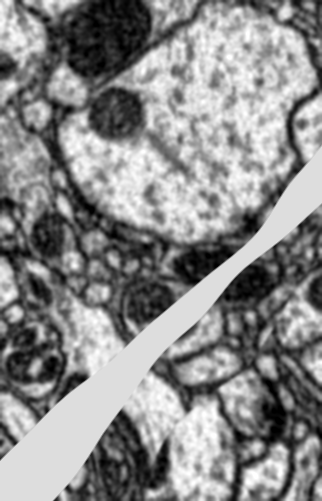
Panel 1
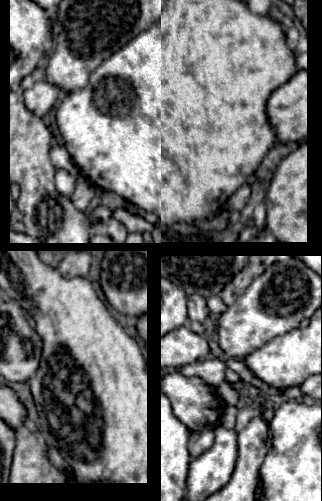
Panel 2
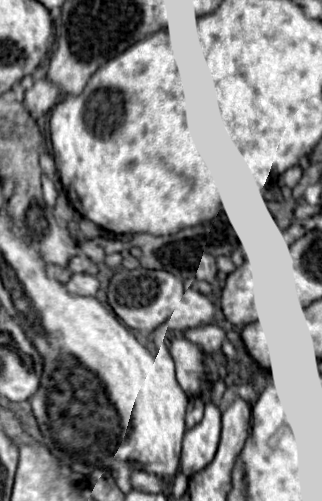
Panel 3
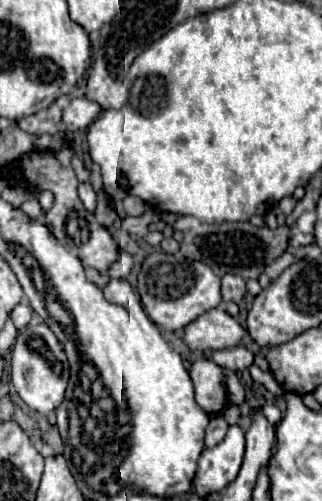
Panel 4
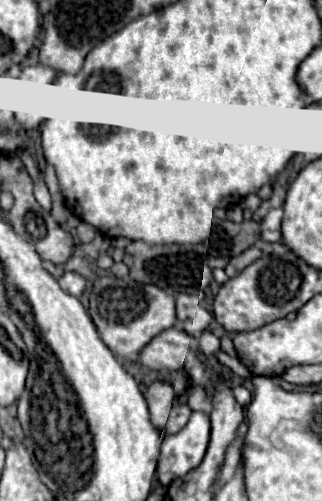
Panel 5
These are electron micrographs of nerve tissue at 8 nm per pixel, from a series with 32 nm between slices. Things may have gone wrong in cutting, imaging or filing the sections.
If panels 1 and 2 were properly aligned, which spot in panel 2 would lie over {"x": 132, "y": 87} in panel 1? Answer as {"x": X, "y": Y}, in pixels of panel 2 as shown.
{"x": 125, "y": 72}

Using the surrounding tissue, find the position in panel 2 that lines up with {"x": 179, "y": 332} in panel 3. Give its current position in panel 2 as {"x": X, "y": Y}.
{"x": 175, "y": 370}

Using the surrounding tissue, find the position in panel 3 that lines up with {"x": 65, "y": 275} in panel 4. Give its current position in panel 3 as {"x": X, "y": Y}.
{"x": 29, "y": 270}

